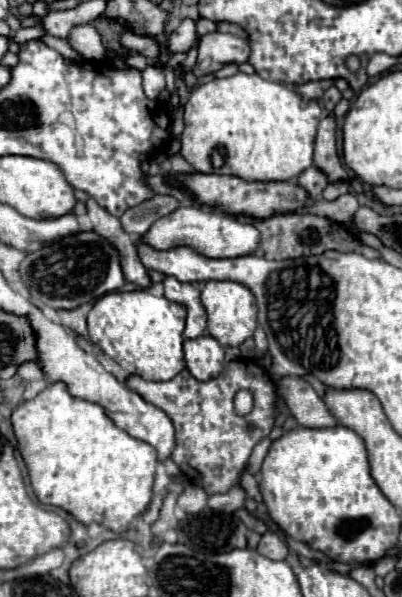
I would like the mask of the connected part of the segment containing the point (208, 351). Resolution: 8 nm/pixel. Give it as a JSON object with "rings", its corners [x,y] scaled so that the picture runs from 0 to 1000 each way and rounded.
{"rings":[[[498,563],[483,570],[458,570],[458,600],[473,626],[512,640],[552,623],[557,583],[527,563]]]}

